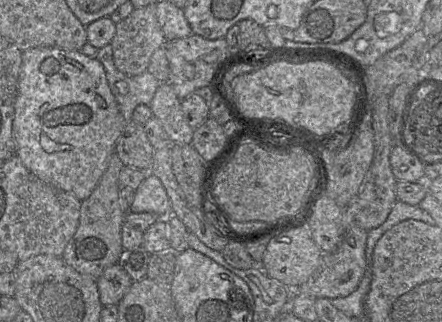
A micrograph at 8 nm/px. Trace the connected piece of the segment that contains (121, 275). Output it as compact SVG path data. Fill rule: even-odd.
M119 264L108 266L97 279L100 302L103 306L117 305L133 281Z

